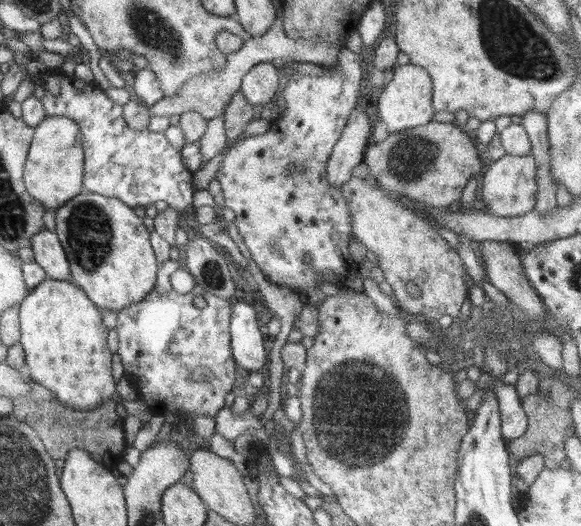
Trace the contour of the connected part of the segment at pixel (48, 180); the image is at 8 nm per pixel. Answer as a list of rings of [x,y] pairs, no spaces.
[[[35,96],[26,98],[22,102],[21,118],[34,128],[34,137],[30,144],[23,173],[26,189],[44,206],[45,210],[55,211],[85,190],[81,129],[71,118],[47,117],[42,102]]]

